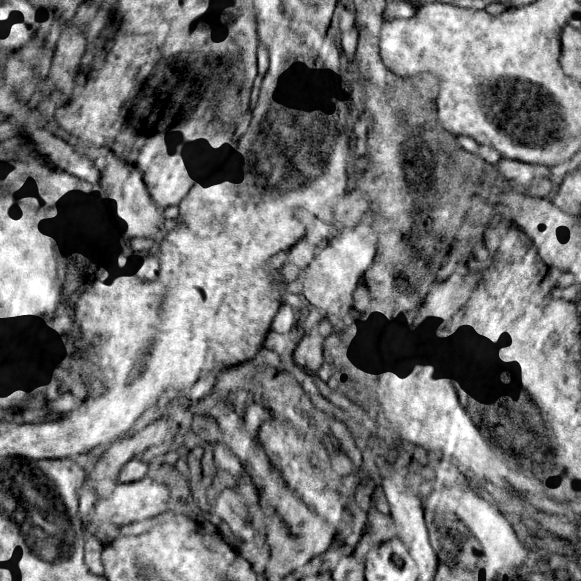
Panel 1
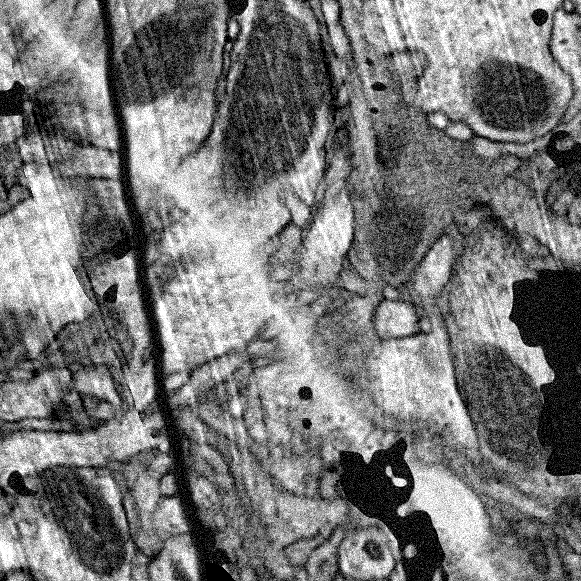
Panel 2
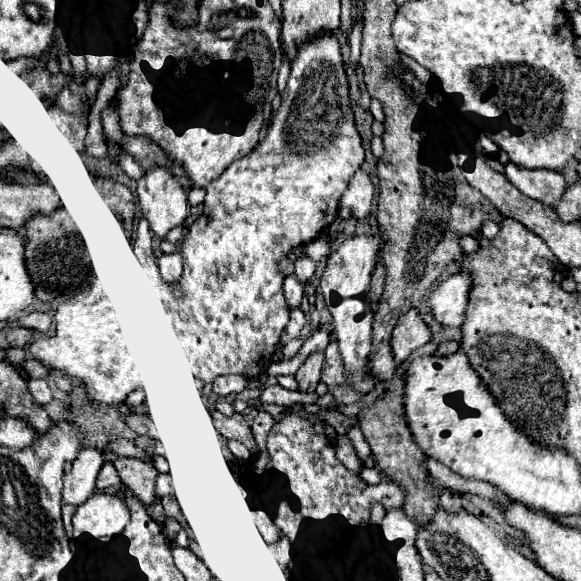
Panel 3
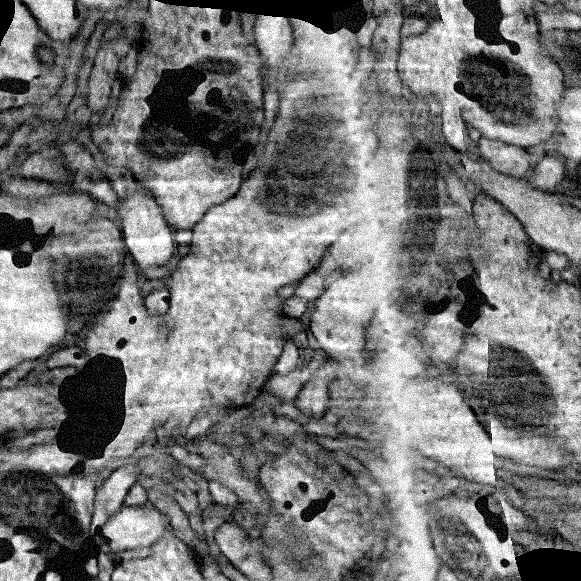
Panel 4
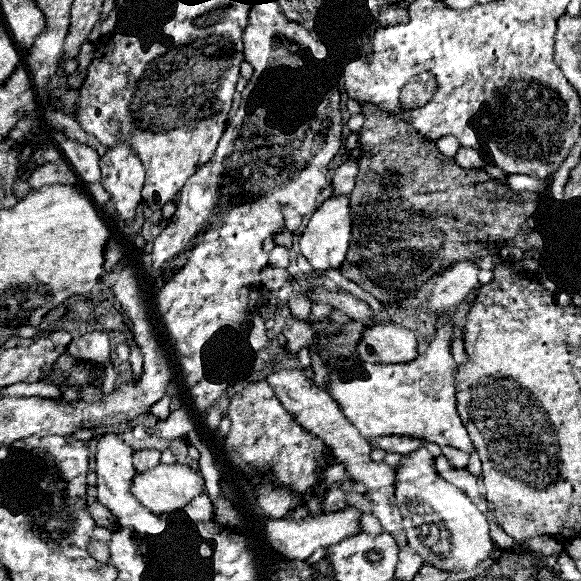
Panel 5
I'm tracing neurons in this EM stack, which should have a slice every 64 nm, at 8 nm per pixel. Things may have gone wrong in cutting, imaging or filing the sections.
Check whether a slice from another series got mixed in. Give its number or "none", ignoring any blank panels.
none

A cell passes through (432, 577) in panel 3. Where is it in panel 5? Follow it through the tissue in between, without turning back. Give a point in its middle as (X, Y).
(429, 577)

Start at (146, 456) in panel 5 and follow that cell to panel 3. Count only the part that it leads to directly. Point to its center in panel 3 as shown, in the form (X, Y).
(108, 478)

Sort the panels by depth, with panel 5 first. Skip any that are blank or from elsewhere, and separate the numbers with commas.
5, 2, 1, 4, 3

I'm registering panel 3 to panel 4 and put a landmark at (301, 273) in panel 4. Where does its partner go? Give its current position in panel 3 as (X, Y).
(315, 227)

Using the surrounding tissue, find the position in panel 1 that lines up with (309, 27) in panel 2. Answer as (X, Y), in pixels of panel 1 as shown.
(331, 57)

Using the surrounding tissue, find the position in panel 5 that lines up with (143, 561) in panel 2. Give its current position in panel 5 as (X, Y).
(100, 535)

